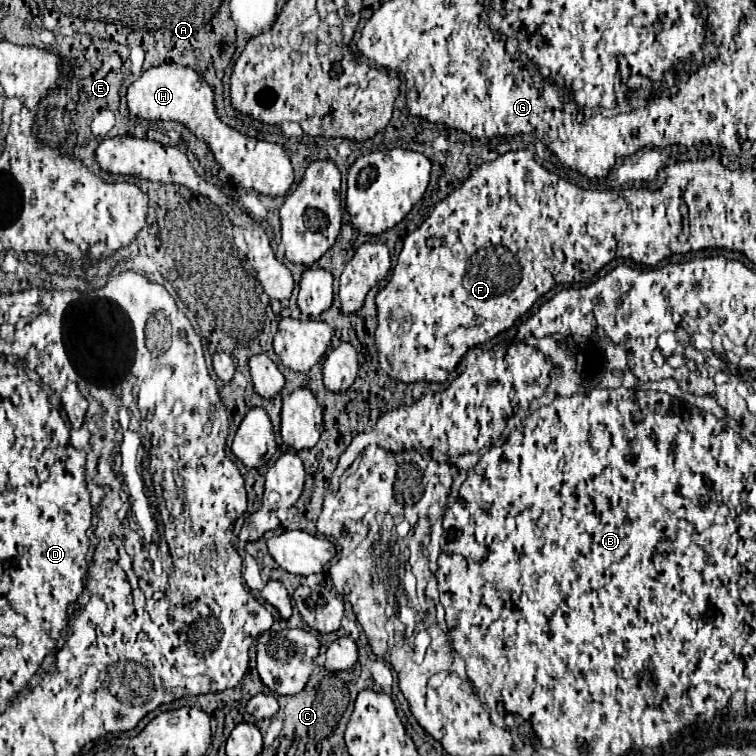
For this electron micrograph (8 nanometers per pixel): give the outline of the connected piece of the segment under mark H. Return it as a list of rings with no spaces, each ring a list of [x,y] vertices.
[[[177,64],[149,68],[127,90],[129,112],[145,120],[175,120],[185,124],[197,138],[209,144],[221,168],[243,188],[253,188],[267,196],[285,196],[293,184],[293,166],[281,144],[253,140],[227,126],[215,108],[213,88],[193,70]]]

